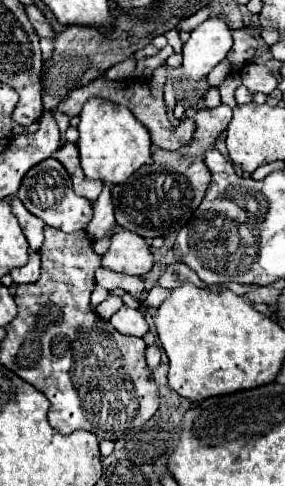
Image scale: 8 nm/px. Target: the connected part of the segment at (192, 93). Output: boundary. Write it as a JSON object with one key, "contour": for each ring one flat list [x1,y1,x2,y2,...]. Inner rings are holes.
{"contour":[[207,19,203,21,197,29,191,31,189,41,183,45,183,65,181,65,181,77,177,79,177,89,179,95,177,99,183,101,189,107,195,107,201,101,201,93,199,93,199,83,203,77,207,77,207,73,221,61,225,59,225,55,229,53,233,45,233,37,231,37,231,29,225,25,225,21,221,19]]}

